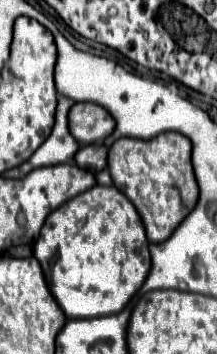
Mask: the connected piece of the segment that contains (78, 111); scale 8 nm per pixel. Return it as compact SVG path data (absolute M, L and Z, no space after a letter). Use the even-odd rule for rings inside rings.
M75 103L69 111L69 129L81 145L89 145L109 137L115 129L115 119L97 103Z

